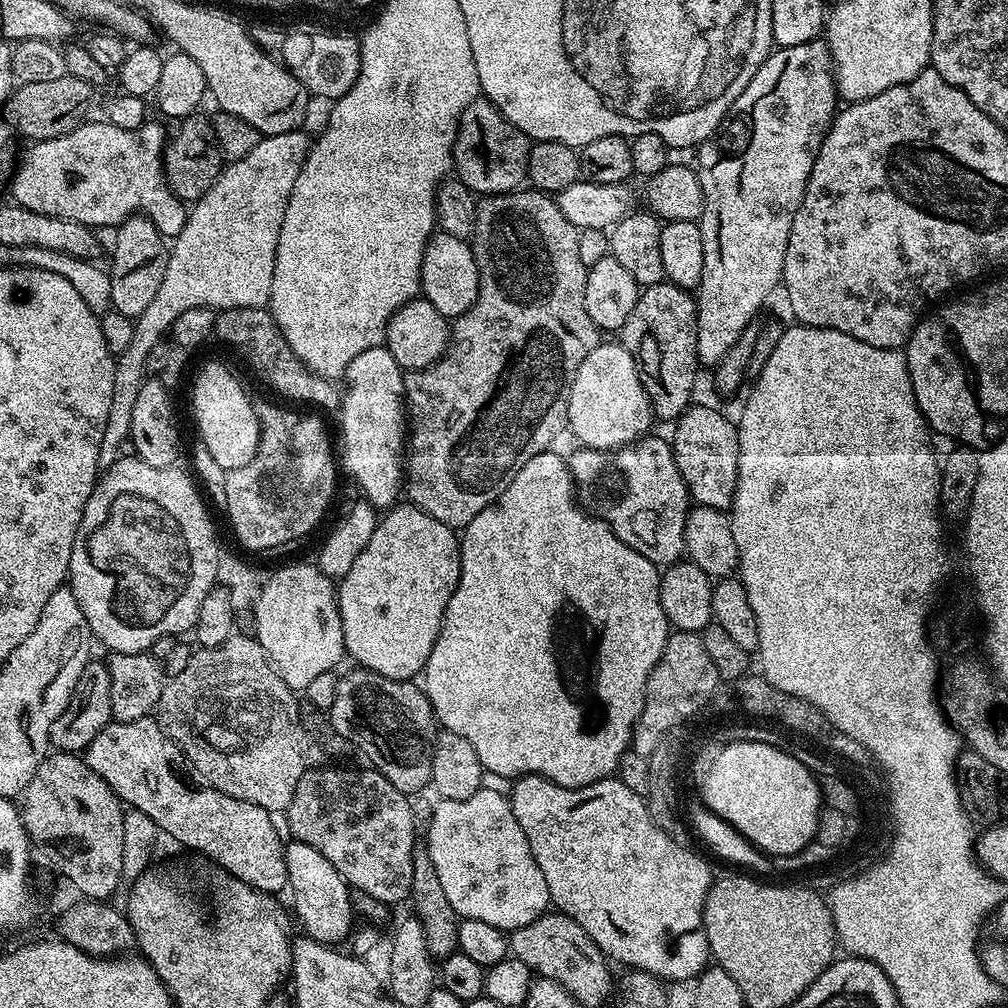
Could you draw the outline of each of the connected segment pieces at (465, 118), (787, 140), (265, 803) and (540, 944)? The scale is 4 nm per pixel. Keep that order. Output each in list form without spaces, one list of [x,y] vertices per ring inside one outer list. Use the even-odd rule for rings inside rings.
[[[478,98],[462,110],[456,141],[452,151],[455,175],[473,194],[481,197],[497,196],[500,192],[515,192],[525,183],[528,174],[528,150],[530,141],[518,126],[514,126],[487,98]]]
[[[817,38],[802,46],[776,48],[730,106],[716,133],[699,145],[694,167],[704,195],[704,209],[698,221],[702,234],[702,278],[694,295],[701,365],[717,365],[738,342],[746,326],[760,316],[760,307],[767,302],[768,295],[781,287],[790,226],[794,226],[794,214],[802,206],[810,170],[837,111],[838,93],[827,43]]]
[[[233,634],[222,646],[193,651],[186,670],[165,683],[158,719],[164,733],[180,747],[181,757],[192,763],[193,770],[207,787],[242,802],[254,802],[254,806],[262,806],[267,812],[284,814],[294,798],[296,777],[304,769],[305,761],[304,737],[300,733],[304,720],[296,705],[296,696],[282,682],[259,642],[251,635]]]
[[[549,910],[530,922],[530,926],[514,929],[510,934],[510,952],[515,959],[526,962],[537,977],[545,976],[561,984],[571,992],[577,1005],[600,1004],[612,992],[612,972],[604,953],[578,922],[562,912]]]

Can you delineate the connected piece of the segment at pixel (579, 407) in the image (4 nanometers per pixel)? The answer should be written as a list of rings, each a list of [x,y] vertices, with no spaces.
[[[619,342],[597,344],[590,354],[586,354],[582,366],[578,366],[578,374],[574,374],[574,382],[570,386],[570,432],[580,439],[579,443],[583,447],[610,452],[614,448],[635,444],[651,429],[648,428],[651,424],[654,424],[652,404],[631,354]]]

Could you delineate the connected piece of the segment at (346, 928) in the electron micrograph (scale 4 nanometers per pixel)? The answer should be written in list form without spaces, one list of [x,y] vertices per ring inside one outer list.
[[[292,842],[285,847],[284,857],[286,858],[286,874],[288,875],[288,888],[290,889],[290,893],[292,892],[292,904],[291,907],[294,909],[295,919],[298,921],[300,919],[300,924],[305,928],[303,930],[309,937],[312,937],[315,940],[320,941],[323,944],[336,946],[340,943],[339,940],[344,938],[347,939],[349,934],[353,931],[354,923],[352,924],[352,896],[353,893],[350,891],[347,882],[344,881],[341,875],[338,874],[338,870],[334,870],[328,862],[326,862],[326,858],[322,858],[322,854],[318,854],[318,850],[314,850],[314,846],[306,846],[305,844],[301,844],[299,842]]]

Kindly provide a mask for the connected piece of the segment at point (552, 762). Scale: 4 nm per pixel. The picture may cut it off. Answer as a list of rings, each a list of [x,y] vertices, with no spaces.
[[[556,450],[543,452],[534,458],[530,458],[530,462],[526,462],[526,466],[522,466],[522,470],[518,470],[518,474],[514,474],[514,482],[510,482],[510,486],[506,486],[506,490],[502,490],[499,498],[490,506],[486,506],[486,510],[482,510],[482,514],[478,514],[465,526],[462,535],[459,537],[460,577],[458,578],[458,586],[446,606],[446,614],[442,618],[442,626],[438,638],[434,642],[434,650],[430,650],[430,658],[426,662],[422,673],[422,687],[424,693],[428,696],[428,701],[432,707],[432,712],[436,715],[439,727],[445,732],[453,732],[461,738],[466,738],[467,742],[474,746],[474,751],[478,754],[485,773],[490,774],[490,772],[493,772],[496,776],[512,776],[511,778],[541,776],[563,788],[585,788],[599,780],[609,779],[619,769],[620,759],[624,757],[624,753],[629,751],[632,743],[632,731],[642,714],[648,679],[652,671],[656,669],[656,663],[662,658],[664,647],[670,635],[670,625],[666,614],[662,610],[662,598],[660,597],[661,569],[654,562],[650,562],[650,558],[642,558],[642,554],[638,554],[638,550],[630,550],[630,546],[626,546],[626,542],[622,542],[622,538],[618,538],[618,534],[614,534],[614,530],[610,530],[610,526],[605,520],[589,514],[581,507],[578,500],[578,505],[576,505],[576,500],[572,497],[572,488],[574,492],[574,477],[572,471],[568,468],[567,459],[563,455],[560,457]]]

